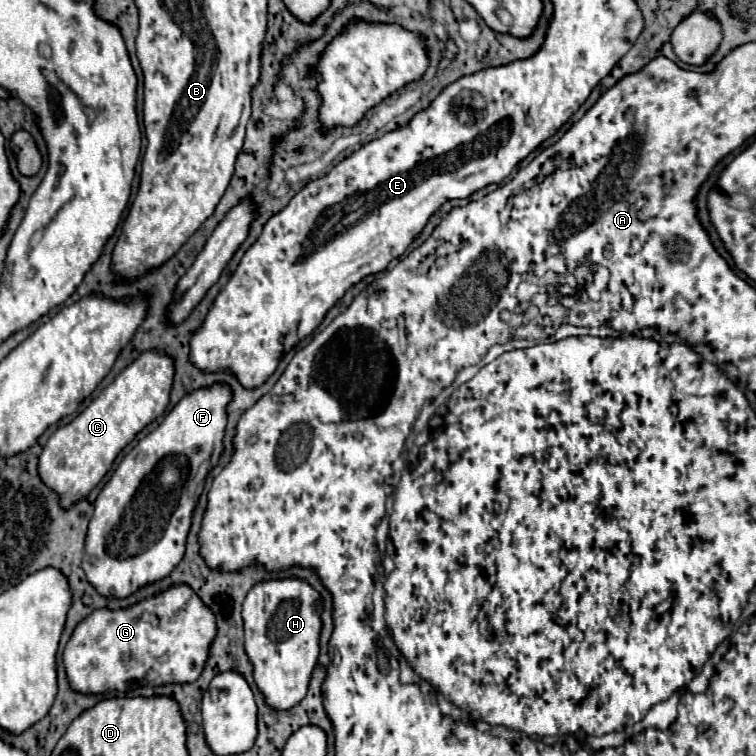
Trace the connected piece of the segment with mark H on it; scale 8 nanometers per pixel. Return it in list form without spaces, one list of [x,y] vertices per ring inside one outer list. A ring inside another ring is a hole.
[[[300,577],[260,581],[246,595],[242,609],[246,653],[254,663],[256,685],[270,707],[290,709],[304,699],[320,655],[320,615],[320,593]]]

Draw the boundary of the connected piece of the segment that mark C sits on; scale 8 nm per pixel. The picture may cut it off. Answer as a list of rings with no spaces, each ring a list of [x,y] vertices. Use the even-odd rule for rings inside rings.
[[[142,353],[134,359],[100,395],[68,425],[56,429],[40,455],[38,471],[42,481],[60,493],[62,505],[70,507],[86,497],[112,467],[116,455],[156,417],[160,417],[170,401],[170,385],[174,381],[174,361],[162,353]]]

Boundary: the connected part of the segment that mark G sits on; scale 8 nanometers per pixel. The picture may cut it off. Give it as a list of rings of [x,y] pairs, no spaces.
[[[172,583],[168,589],[148,597],[148,599],[142,599],[126,609],[96,609],[92,611],[86,619],[82,619],[78,623],[78,627],[74,629],[70,641],[66,643],[64,647],[64,653],[62,653],[62,659],[64,659],[64,665],[66,665],[66,671],[68,671],[68,679],[70,679],[70,687],[78,693],[104,693],[104,691],[126,691],[130,689],[130,685],[136,685],[138,681],[146,681],[146,685],[164,685],[164,683],[190,683],[190,681],[196,681],[208,661],[208,655],[210,655],[210,645],[216,637],[216,621],[214,621],[214,613],[212,609],[194,593],[194,589],[188,585],[188,583]]]

